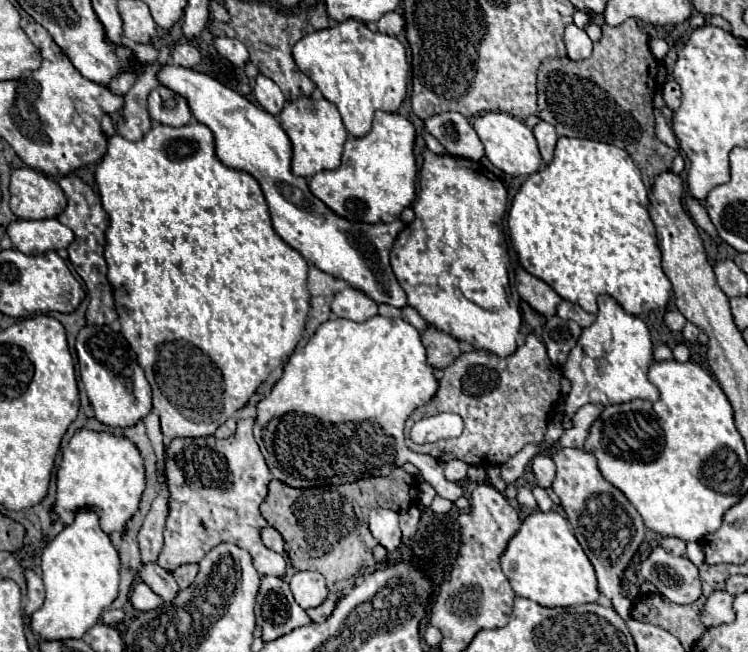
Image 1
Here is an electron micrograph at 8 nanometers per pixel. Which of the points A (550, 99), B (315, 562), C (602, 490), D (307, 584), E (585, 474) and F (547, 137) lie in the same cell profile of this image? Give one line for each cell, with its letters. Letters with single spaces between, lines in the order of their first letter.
A
B
C E
D
F

